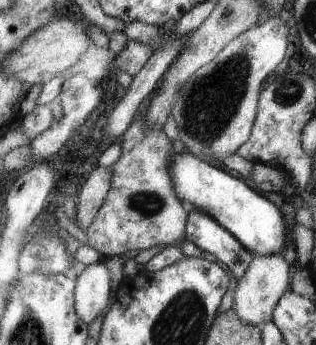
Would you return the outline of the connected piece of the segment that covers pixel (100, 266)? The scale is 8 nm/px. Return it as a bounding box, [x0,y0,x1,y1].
[76,258,111,323]

